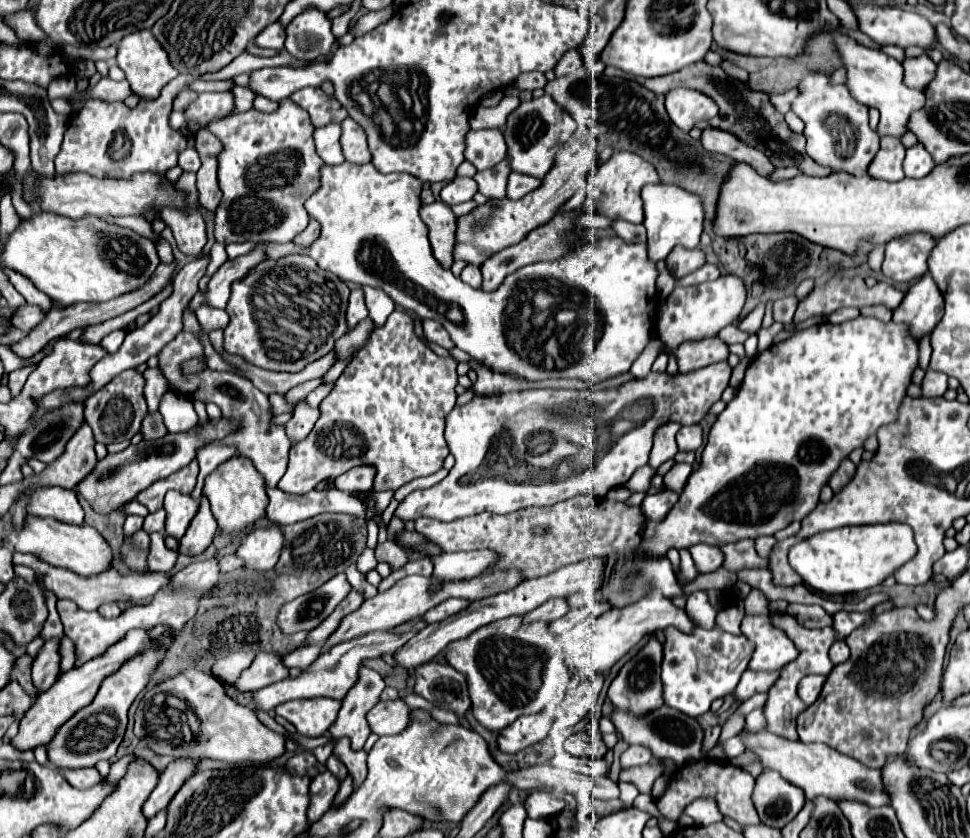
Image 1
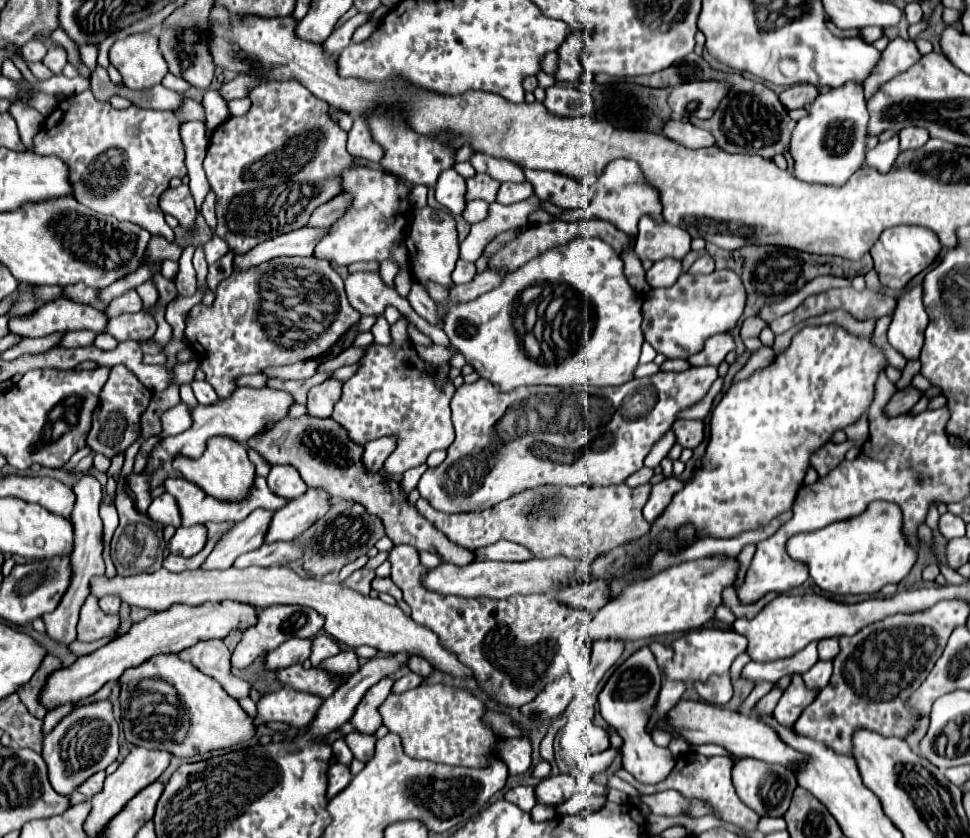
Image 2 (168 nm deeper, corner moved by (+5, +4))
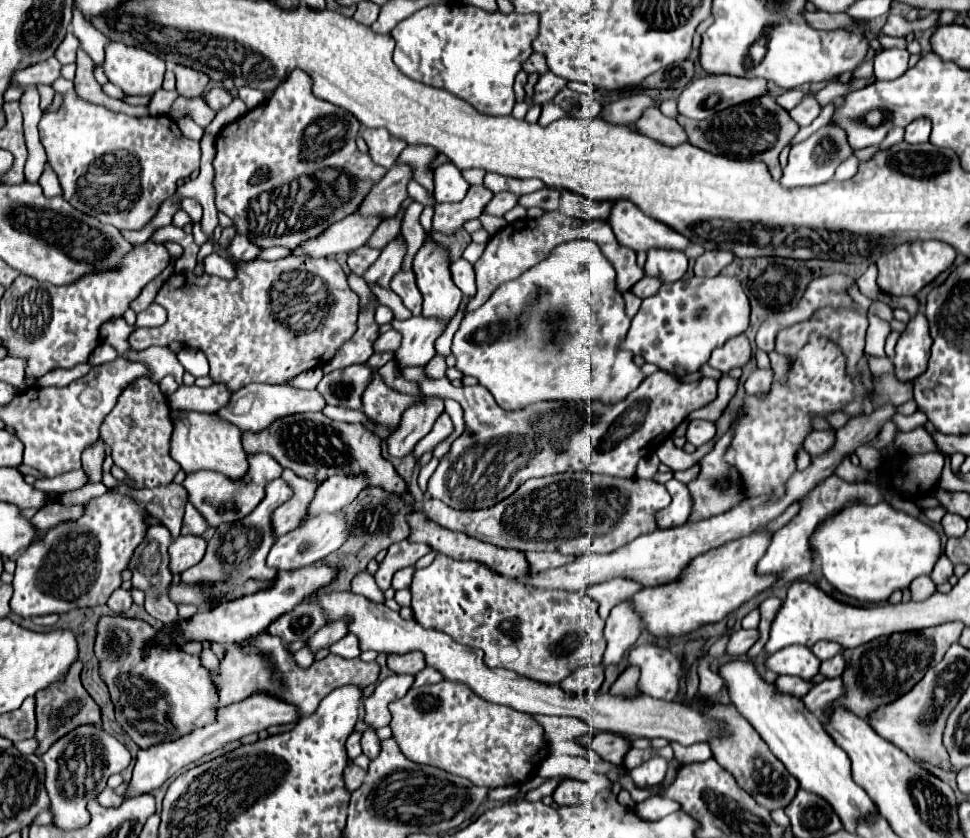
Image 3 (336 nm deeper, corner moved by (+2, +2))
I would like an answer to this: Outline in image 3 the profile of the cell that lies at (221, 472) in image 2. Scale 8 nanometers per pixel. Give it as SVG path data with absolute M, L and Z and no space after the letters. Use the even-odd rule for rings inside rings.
M171 412L171 424L173 424L173 434L171 434L171 458L179 462L179 466L191 474L199 470L217 470L227 474L229 478L239 480L245 476L249 464L247 464L247 452L241 446L241 430L215 414L201 414L201 412Z

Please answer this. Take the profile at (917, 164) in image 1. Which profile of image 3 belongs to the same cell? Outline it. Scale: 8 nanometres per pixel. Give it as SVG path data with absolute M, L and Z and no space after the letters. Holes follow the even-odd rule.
M921 116L921 118L913 120L913 122L905 128L905 142L909 142L909 144L929 142L929 134L931 134L931 124L929 124L929 118Z

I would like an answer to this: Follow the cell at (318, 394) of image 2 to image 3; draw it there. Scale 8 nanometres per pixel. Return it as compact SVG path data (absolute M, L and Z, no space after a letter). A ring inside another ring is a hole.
M353 364L349 368L333 370L323 376L317 390L325 396L327 404L361 408L361 396L373 378L375 368L367 364Z

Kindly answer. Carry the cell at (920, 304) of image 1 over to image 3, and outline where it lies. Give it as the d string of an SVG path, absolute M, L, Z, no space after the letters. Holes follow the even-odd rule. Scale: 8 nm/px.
M917 314L909 320L905 332L901 334L897 346L895 346L895 378L899 382L913 382L917 376L921 376L927 370L931 354L931 336L929 336L929 324L923 314Z

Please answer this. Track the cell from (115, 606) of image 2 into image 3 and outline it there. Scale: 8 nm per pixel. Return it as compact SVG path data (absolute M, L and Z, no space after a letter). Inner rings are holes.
M117 588L111 598L107 600L107 606L115 612L115 614L123 614L131 608L133 604L133 598L131 598L131 592L129 590L123 590L123 588Z

